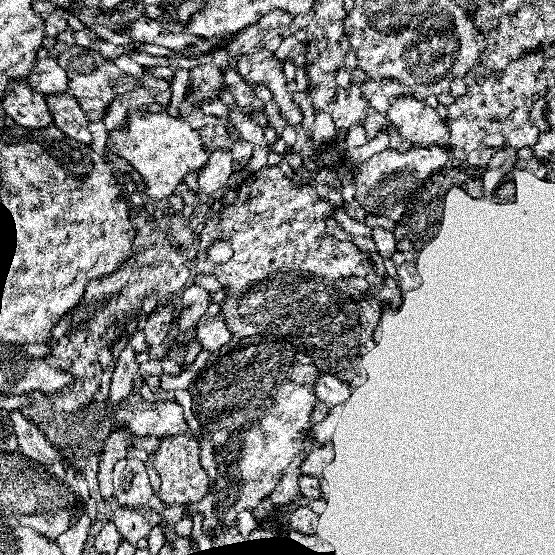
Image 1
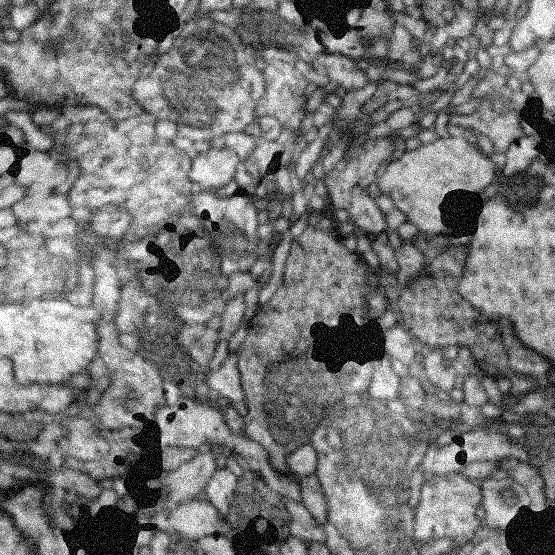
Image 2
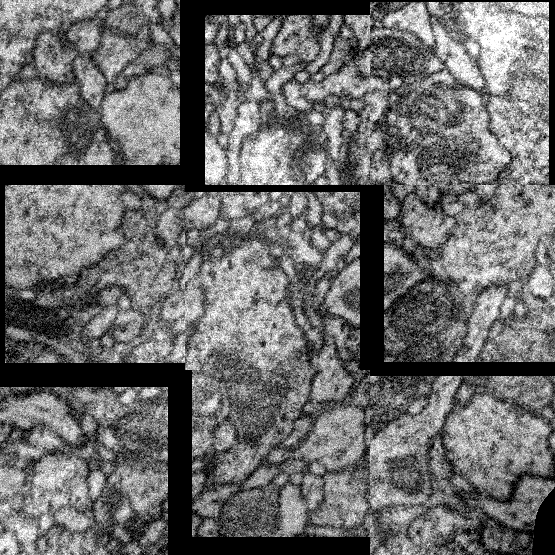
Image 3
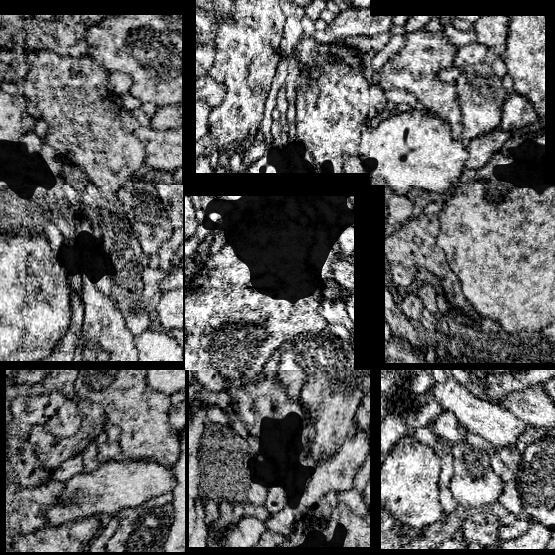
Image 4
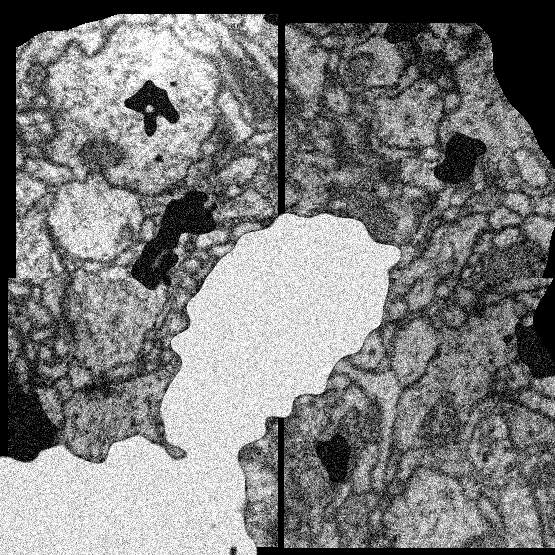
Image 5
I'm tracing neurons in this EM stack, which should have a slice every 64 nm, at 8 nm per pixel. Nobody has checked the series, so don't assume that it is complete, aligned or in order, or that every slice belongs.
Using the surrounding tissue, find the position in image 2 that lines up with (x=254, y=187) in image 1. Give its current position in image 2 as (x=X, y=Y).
(x=331, y=226)

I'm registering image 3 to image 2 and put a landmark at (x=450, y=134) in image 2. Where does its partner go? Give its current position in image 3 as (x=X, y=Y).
(x=166, y=75)

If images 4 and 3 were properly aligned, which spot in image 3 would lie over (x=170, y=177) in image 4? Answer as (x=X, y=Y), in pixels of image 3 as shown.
(x=406, y=253)

